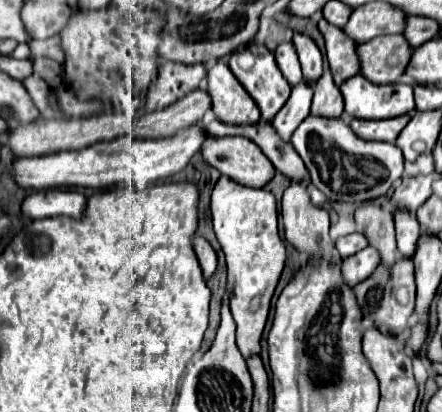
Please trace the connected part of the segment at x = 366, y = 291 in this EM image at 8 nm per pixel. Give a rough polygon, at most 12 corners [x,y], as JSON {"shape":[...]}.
{"shape":[[413,264],[353,288],[363,324],[401,336],[415,306]]}

